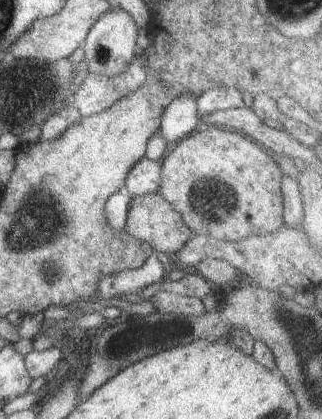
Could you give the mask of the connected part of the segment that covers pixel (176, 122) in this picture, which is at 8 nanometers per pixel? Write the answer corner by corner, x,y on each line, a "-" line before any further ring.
184,93
174,99
161,116
160,137
166,139
170,146
187,138
202,126
196,109
197,97
192,93

